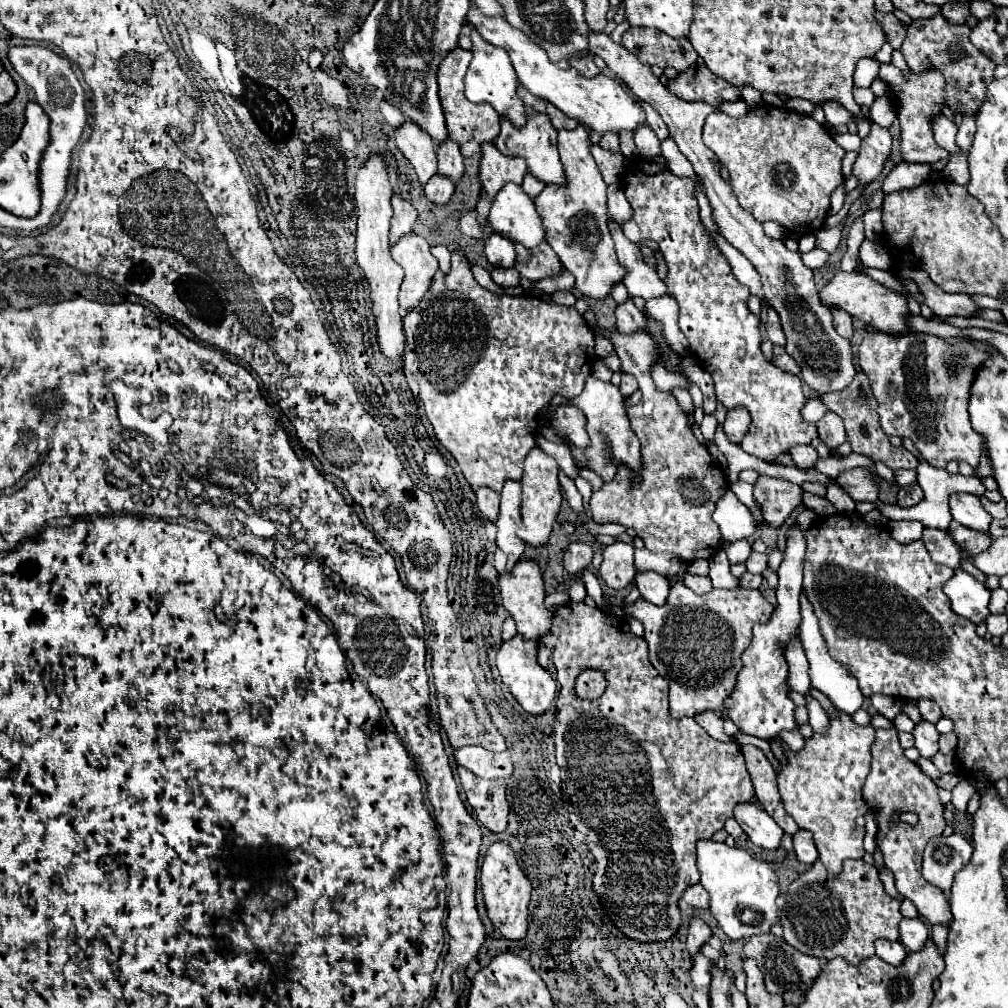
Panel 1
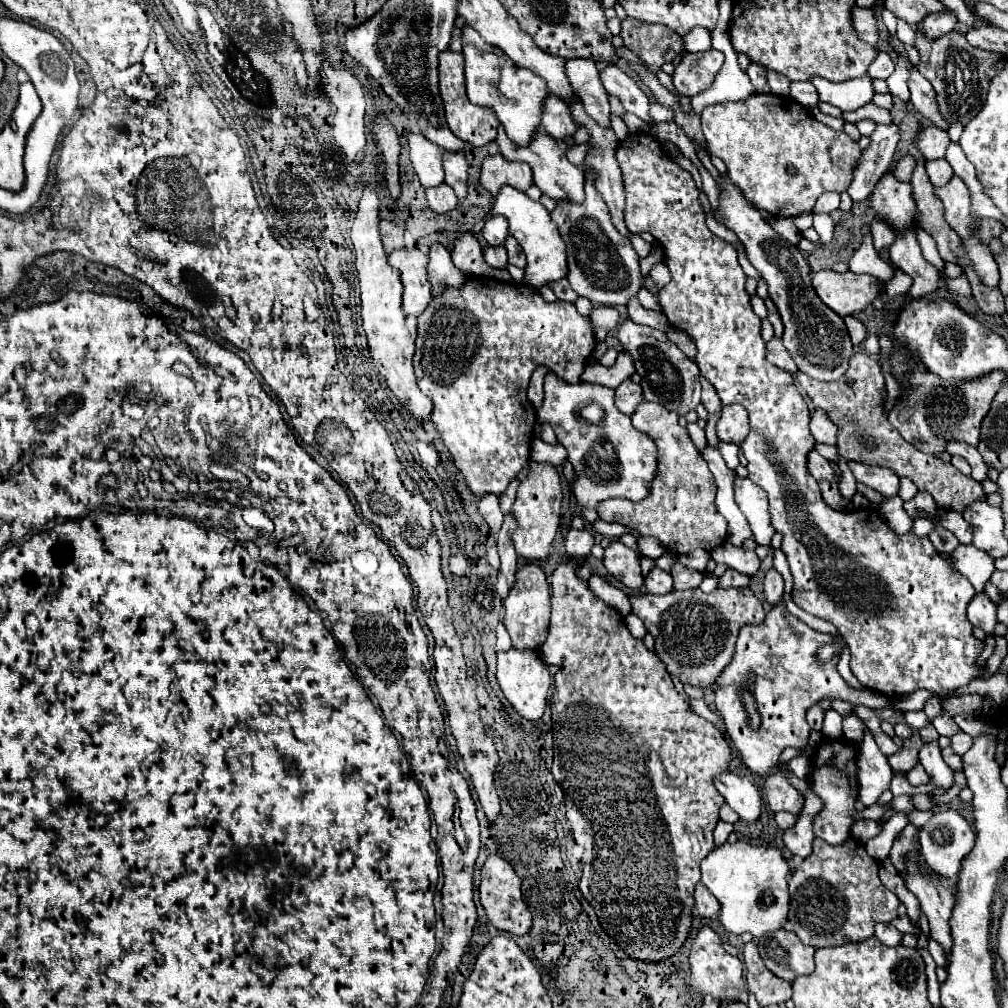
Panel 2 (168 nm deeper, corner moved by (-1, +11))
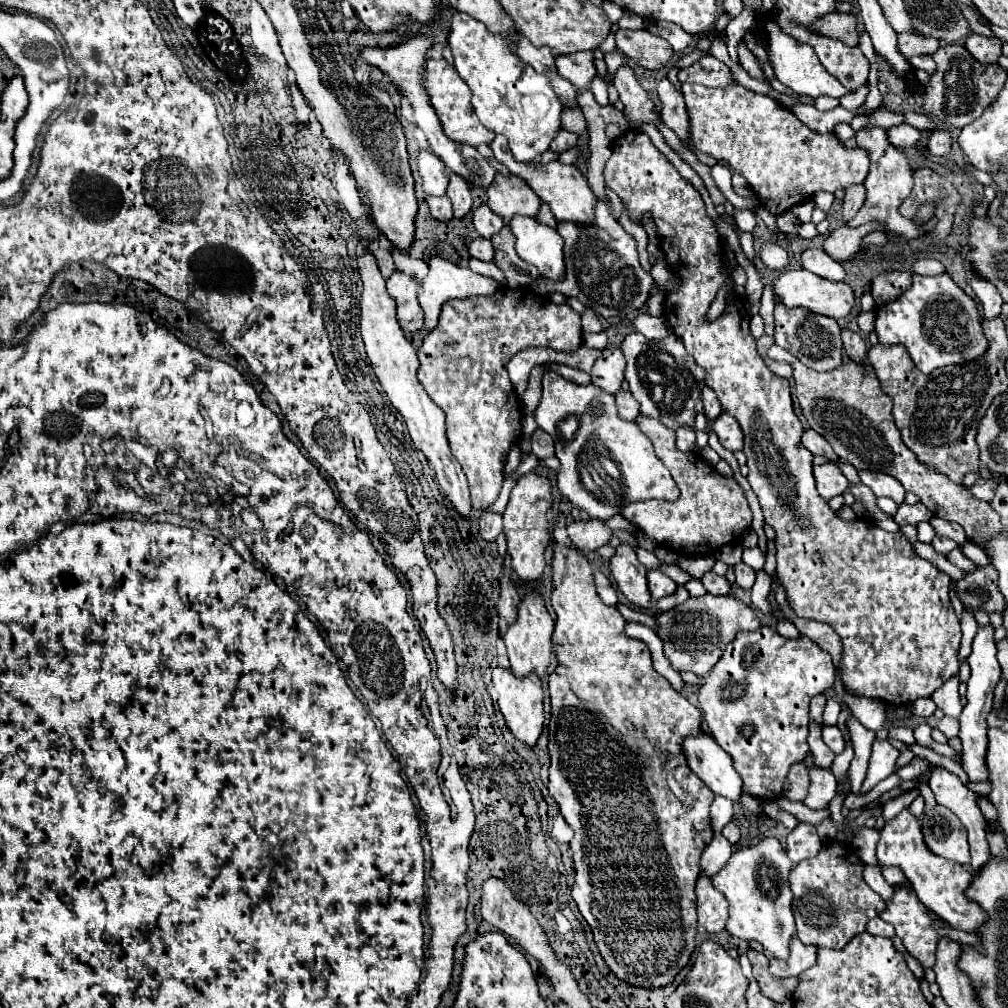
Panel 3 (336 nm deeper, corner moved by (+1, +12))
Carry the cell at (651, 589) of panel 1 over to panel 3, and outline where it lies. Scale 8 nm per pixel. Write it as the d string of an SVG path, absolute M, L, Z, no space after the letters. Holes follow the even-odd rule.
M659 570L649 572L647 580L649 580L649 590L651 590L653 600L661 600L661 598L673 594L673 590L677 590L677 582L673 582L667 574L663 574Z

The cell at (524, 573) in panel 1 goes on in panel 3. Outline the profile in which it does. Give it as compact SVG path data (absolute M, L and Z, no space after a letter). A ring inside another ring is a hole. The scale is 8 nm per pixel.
M535 592L527 594L527 598L519 604L517 622L511 624L507 628L507 632L503 634L503 640L505 640L505 646L507 646L507 654L509 654L509 662L511 662L511 672L517 678L529 676L531 672L535 672L539 678L545 676L545 672L549 668L551 652L553 652L551 634L553 634L553 618L545 610L543 596L535 594Z

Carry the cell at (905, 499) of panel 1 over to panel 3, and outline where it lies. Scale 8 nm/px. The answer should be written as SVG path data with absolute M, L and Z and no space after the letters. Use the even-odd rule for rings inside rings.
M921 502L915 504L915 506L909 506L909 504L901 504L897 514L893 516L893 520L899 524L899 526L905 526L905 524L919 524L923 520L929 520L933 514L929 514L927 506L923 506Z

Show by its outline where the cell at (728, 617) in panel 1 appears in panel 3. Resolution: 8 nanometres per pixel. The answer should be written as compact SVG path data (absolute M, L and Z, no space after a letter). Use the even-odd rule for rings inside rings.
M705 594L699 598L689 598L681 606L657 614L659 638L665 644L665 656L671 660L673 668L683 672L689 670L697 676L705 676L721 658L725 646L733 642L739 632L751 632L759 628L759 618L755 612L733 596L713 596Z

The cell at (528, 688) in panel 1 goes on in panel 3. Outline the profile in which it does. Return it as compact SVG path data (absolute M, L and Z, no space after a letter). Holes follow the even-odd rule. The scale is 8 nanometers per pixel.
M495 668L493 670L493 686L497 690L497 706L505 718L507 728L511 730L511 734L521 740L523 744L527 744L529 748L535 746L535 742L539 740L541 732L543 732L543 688L541 688L541 680L535 674L529 674L527 678L515 678L511 674L511 670L503 670L503 668Z

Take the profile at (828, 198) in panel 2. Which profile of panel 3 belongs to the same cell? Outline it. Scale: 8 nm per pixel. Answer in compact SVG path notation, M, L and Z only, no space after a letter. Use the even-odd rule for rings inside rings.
M805 200L797 206L793 206L789 212L799 220L799 222L811 222L811 212L815 208L815 202L813 200Z

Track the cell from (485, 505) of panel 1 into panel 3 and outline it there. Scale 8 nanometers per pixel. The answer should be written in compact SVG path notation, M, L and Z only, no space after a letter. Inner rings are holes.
M481 512L479 518L479 534L487 542L495 542L497 536L501 534L503 528L503 516L501 514L491 514L491 512Z

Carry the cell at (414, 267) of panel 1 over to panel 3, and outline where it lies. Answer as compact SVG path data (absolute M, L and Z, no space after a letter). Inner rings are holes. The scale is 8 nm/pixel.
M395 272L387 280L387 292L397 302L397 320L403 332L419 332L423 328L423 310L417 302L417 282L403 272Z

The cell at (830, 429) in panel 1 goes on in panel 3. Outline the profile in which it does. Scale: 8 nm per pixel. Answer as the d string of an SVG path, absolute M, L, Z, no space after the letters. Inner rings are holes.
M811 428L803 434L801 444L803 444L811 454L815 454L815 456L825 456L829 462L837 462L837 460L839 460L837 454L833 452L833 448L829 446L829 442L827 442L821 434L817 434L815 430L811 430Z

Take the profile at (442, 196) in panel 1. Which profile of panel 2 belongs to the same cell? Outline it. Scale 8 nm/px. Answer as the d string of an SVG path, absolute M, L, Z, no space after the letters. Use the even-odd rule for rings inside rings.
M441 183L439 187L429 187L429 189L425 189L425 193L427 193L429 207L435 213L447 213L457 207L455 191L451 191L451 187L447 187L445 183Z

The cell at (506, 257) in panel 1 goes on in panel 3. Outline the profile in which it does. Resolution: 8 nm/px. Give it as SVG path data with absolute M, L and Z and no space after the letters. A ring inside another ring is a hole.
M481 204L479 208L473 210L473 226L475 226L475 230L479 232L479 236L491 238L491 236L497 234L497 230L501 230L505 224L503 224L503 218L497 216L487 204Z

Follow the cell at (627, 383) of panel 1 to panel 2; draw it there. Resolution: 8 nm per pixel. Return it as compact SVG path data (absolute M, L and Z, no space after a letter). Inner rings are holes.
M631 379L623 381L623 383L615 389L615 405L617 405L619 411L623 411L625 415L631 415L641 399L643 399L641 387L639 387L637 383L633 383Z

